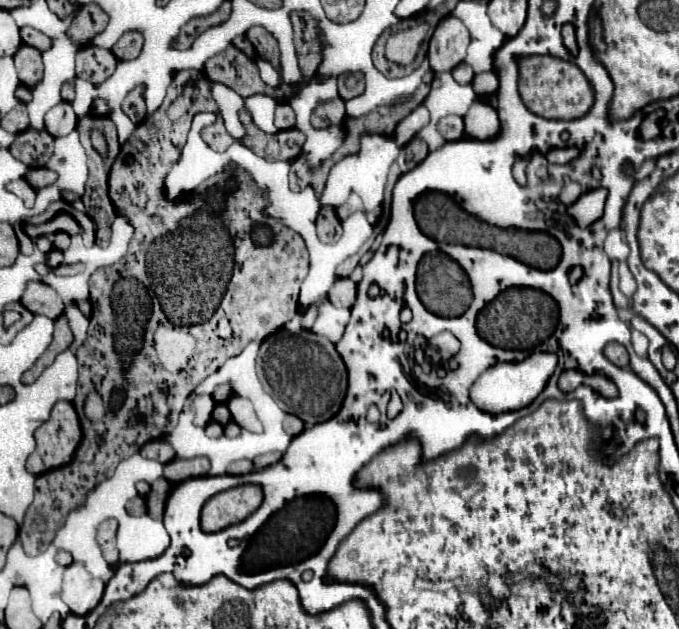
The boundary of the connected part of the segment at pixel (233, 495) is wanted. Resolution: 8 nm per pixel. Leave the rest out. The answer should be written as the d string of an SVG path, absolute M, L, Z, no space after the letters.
M241 485L213 495L201 511L201 529L215 533L247 519L263 501L261 487Z

